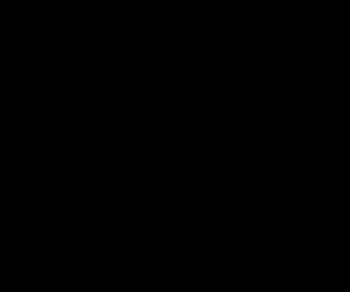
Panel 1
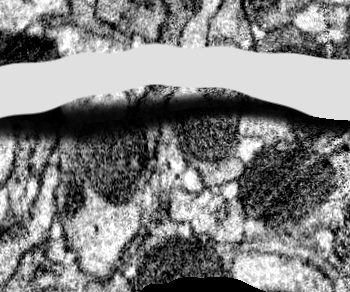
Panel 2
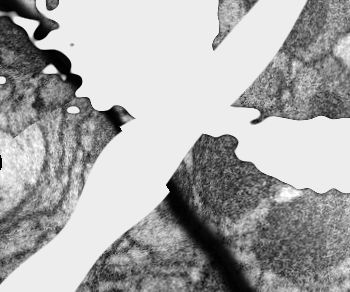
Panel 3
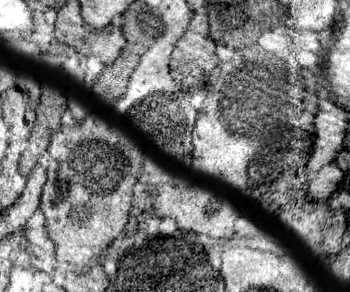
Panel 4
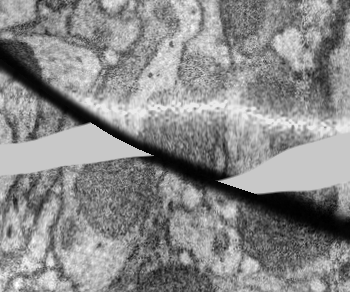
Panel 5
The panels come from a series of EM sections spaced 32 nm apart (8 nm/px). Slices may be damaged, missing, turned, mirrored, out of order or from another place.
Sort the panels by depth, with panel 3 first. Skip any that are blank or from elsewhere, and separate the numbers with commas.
3, 5, 2, 4

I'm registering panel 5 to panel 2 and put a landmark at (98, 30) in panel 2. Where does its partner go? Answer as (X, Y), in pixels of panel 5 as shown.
(72, 42)

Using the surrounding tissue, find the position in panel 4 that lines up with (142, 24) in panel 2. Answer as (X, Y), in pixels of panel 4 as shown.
(98, 47)

